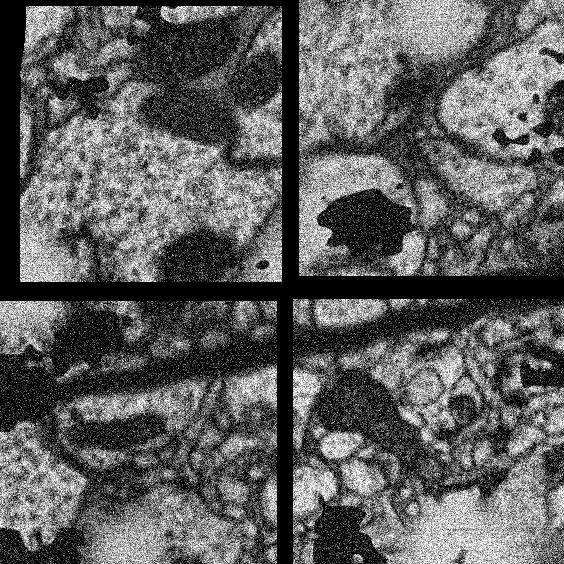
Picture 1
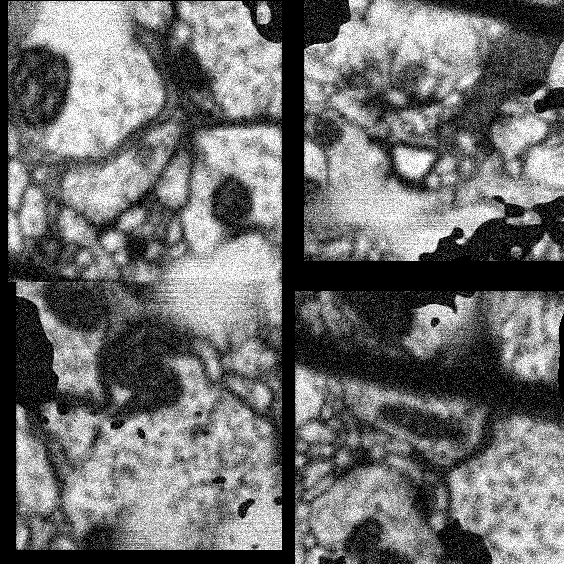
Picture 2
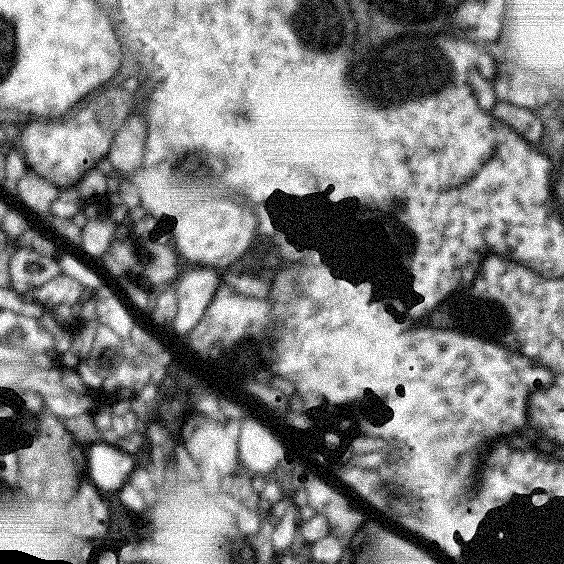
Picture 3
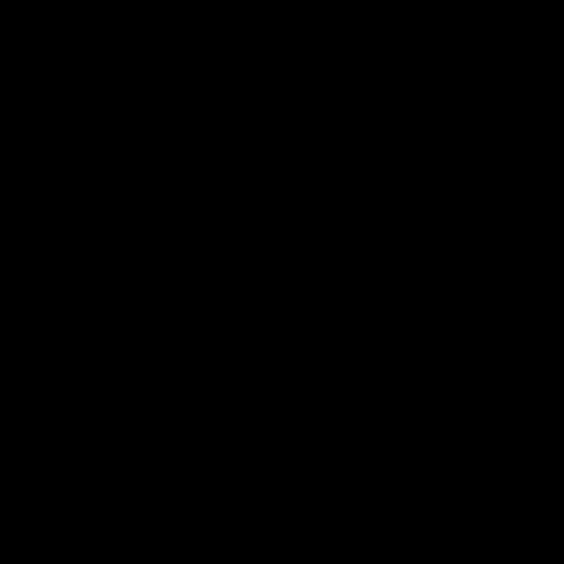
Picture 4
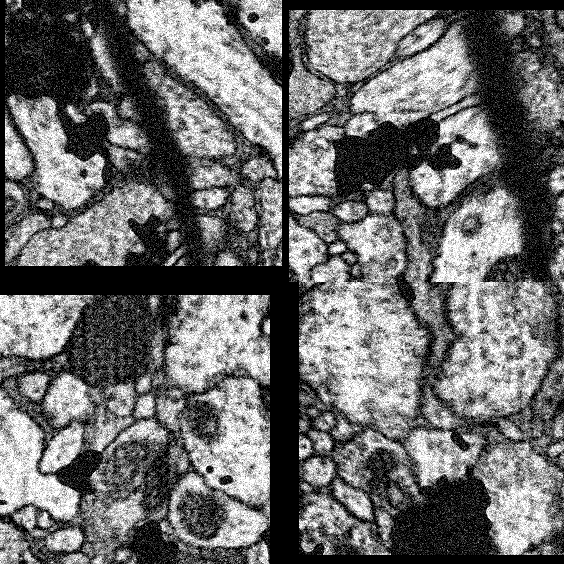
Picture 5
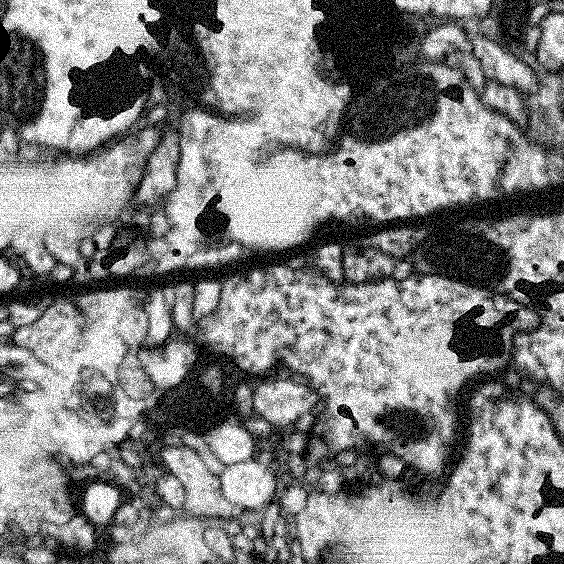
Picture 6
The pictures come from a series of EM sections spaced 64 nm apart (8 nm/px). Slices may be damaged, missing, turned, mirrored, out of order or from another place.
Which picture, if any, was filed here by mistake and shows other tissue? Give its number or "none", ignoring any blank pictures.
5

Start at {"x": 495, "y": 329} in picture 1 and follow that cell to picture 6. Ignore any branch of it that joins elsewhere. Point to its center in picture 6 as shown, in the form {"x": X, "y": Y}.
{"x": 58, "y": 330}

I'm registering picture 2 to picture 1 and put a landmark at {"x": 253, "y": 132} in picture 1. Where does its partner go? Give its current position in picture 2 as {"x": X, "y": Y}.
{"x": 84, "y": 364}

